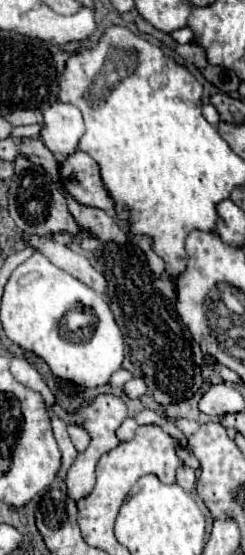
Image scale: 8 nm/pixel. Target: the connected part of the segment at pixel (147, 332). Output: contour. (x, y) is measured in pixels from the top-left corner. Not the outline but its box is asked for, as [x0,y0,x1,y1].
[67,196,205,406]

